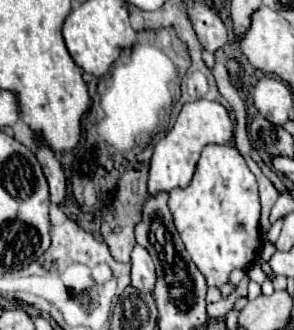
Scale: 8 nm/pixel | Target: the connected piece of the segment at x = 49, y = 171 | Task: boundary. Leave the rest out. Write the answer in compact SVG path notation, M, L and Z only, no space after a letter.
M37 142L35 144L37 152L37 160L43 168L43 174L49 182L49 190L51 190L51 202L53 204L61 204L63 198L65 198L65 190L67 190L67 184L65 184L65 176L63 176L63 170L61 170L61 164L59 164L59 158L57 154L45 144L45 142Z

